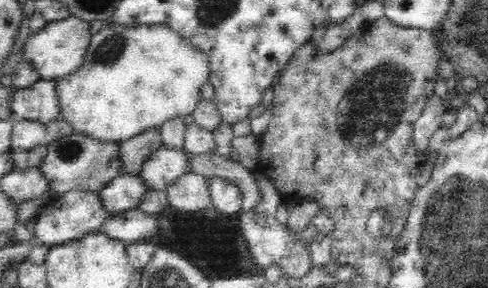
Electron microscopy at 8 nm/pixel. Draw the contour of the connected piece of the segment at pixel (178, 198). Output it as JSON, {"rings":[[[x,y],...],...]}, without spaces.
{"rings":[[[189,170],[161,188],[166,202],[173,208],[199,211],[208,208],[207,178]]]}

